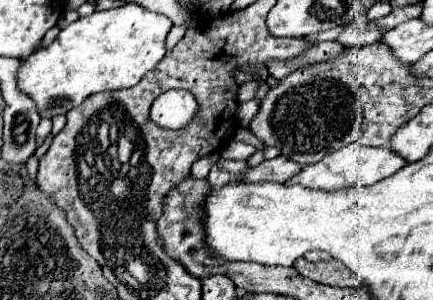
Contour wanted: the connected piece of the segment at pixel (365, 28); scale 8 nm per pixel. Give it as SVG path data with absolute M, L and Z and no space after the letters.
M347 23L343 33L337 37L337 41L345 47L351 47L351 45L371 45L371 43L377 43L381 41L381 31L377 31L377 27L373 27L373 23L365 23L365 25L353 25L353 23Z

